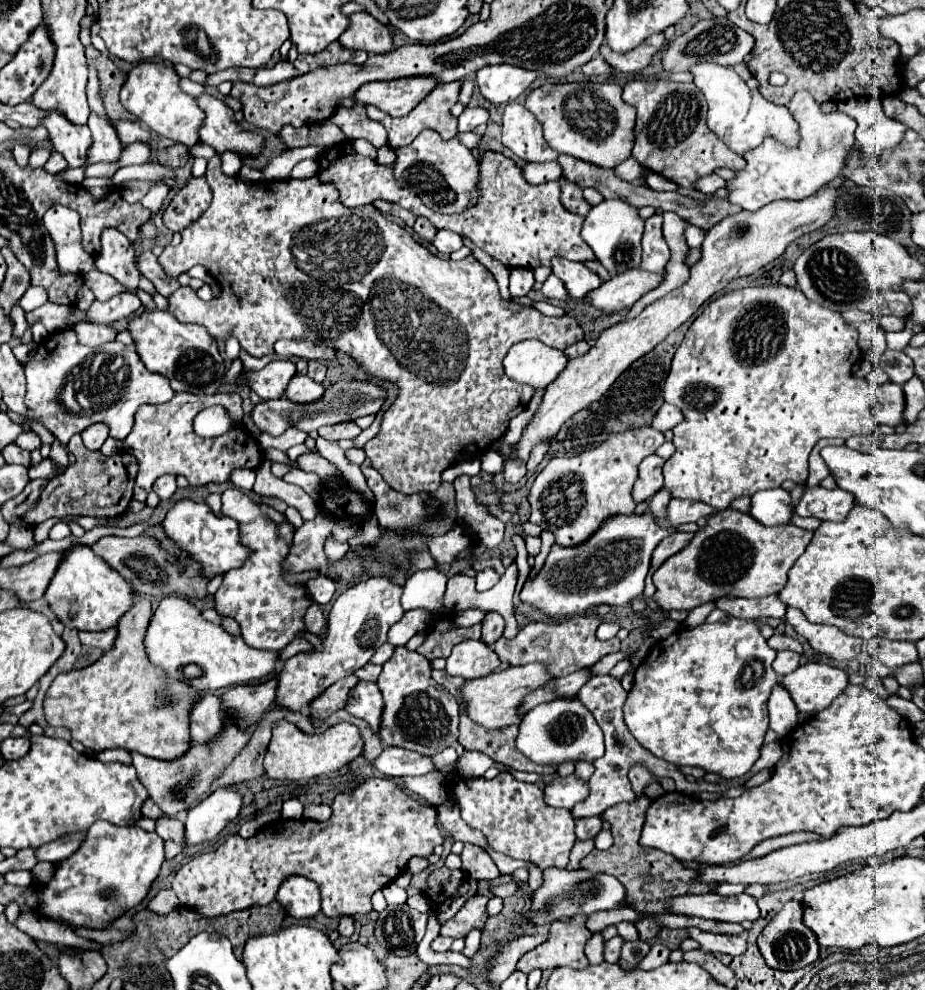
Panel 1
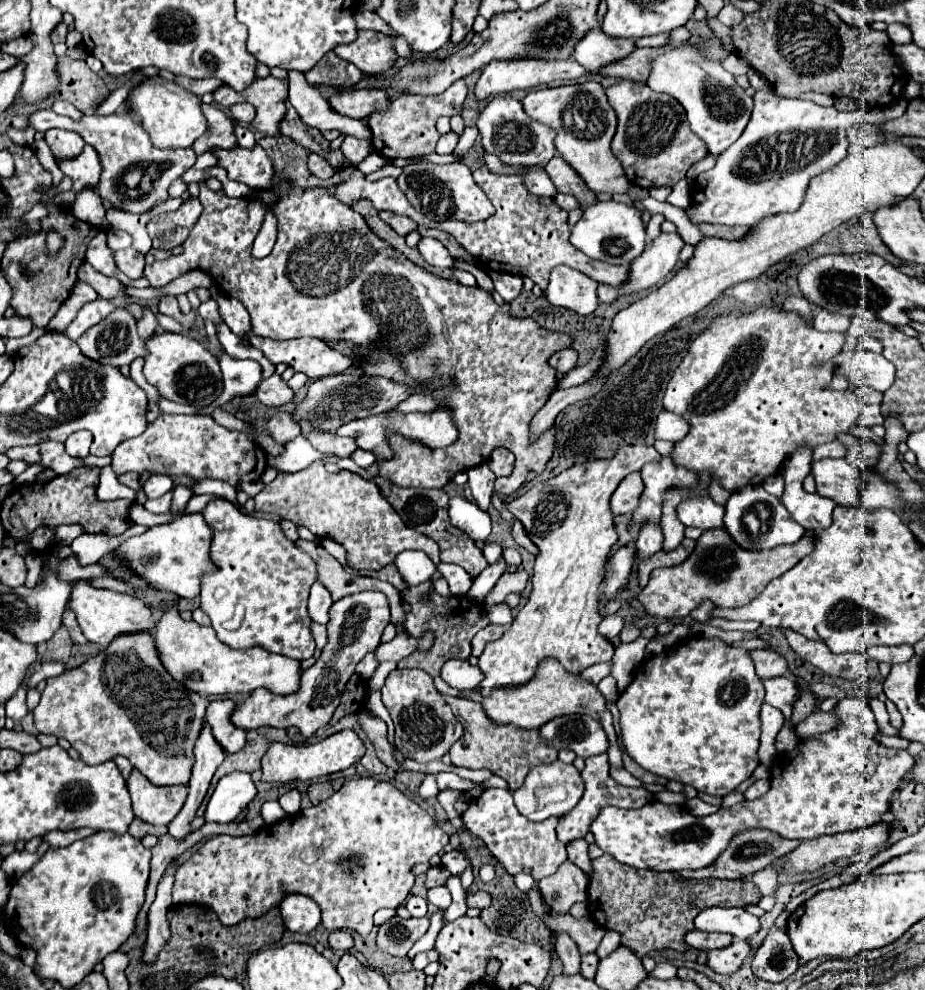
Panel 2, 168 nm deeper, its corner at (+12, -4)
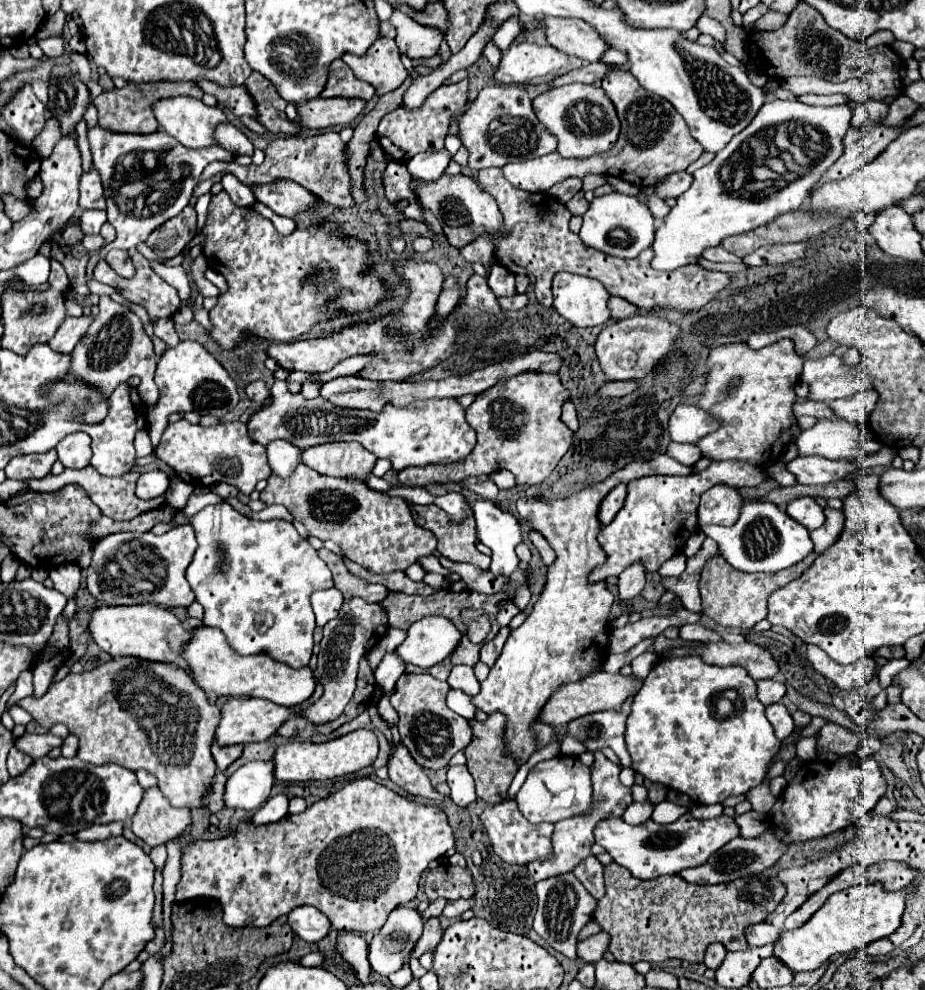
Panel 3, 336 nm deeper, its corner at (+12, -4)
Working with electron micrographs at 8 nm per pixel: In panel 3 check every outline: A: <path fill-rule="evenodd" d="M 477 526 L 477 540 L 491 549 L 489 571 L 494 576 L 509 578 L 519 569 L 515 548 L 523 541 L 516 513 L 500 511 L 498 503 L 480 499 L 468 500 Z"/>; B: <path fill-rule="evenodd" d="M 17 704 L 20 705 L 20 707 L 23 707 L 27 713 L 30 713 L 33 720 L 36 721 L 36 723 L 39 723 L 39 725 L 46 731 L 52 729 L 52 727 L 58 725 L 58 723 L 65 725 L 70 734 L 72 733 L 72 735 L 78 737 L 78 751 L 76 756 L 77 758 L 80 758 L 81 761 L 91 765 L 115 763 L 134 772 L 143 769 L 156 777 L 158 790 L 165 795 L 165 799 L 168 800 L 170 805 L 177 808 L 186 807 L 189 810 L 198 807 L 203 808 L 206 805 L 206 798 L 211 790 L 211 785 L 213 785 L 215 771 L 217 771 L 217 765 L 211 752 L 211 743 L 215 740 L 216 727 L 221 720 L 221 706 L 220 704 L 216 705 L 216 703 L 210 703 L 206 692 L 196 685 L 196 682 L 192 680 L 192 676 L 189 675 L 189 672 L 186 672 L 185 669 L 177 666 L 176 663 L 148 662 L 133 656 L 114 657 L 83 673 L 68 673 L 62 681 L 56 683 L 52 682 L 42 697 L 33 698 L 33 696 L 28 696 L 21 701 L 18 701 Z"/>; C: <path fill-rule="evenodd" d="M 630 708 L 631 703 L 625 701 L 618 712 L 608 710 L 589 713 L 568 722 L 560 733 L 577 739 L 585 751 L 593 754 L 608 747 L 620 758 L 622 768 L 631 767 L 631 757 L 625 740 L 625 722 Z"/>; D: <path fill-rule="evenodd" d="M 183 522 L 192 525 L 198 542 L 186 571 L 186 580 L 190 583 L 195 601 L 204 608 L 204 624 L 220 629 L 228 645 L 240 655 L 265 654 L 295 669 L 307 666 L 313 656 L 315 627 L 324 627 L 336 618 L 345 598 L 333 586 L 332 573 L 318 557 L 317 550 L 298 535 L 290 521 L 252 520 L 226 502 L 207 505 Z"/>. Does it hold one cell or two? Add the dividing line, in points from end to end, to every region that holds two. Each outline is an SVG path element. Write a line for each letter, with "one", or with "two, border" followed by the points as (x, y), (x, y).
A: one
B: one
C: one
D: two, border (332, 586), (317, 589), (309, 597), (316, 626)

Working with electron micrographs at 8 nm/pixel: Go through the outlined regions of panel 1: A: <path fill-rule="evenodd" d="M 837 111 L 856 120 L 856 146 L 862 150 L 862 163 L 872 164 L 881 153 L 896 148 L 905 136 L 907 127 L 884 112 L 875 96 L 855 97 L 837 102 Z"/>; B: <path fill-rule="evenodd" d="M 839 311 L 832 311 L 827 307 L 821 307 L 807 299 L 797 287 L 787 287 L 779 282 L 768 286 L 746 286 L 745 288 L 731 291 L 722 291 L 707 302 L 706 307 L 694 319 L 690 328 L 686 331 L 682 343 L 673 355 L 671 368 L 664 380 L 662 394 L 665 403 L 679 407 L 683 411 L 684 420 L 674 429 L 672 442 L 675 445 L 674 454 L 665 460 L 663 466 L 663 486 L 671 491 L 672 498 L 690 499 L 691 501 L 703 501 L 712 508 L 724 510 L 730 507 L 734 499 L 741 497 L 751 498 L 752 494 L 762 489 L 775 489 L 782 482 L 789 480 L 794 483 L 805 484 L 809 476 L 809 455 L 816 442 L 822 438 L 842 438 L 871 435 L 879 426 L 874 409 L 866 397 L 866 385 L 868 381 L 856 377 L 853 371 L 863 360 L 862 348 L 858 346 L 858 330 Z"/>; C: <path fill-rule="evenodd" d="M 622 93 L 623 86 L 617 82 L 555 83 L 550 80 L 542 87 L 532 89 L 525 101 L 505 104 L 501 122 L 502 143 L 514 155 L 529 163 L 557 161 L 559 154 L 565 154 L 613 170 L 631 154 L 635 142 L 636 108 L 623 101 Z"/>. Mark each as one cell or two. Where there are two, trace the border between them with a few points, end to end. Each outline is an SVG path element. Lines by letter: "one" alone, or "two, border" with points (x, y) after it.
A: one
B: one
C: two, border (523, 101), (522, 104), (540, 124), (545, 141), (558, 154)

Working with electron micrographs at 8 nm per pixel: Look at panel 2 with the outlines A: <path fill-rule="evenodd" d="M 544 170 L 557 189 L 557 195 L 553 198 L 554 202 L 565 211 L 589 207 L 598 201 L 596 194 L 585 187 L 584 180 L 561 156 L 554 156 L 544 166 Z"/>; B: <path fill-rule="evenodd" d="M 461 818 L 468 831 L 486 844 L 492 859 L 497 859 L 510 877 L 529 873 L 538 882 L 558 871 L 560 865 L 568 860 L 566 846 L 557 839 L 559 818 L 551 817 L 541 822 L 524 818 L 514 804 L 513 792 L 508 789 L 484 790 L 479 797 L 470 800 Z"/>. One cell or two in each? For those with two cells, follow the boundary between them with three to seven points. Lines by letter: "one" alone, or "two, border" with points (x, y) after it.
A: two, border (557, 192), (571, 194), (581, 207)
B: one

